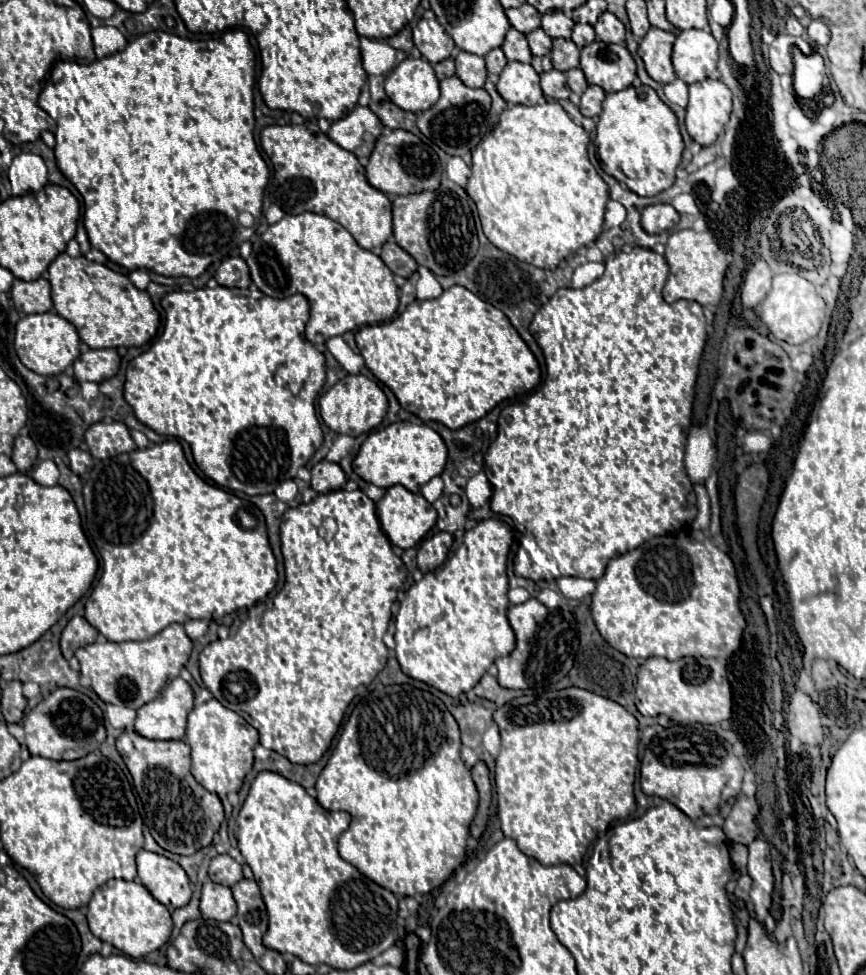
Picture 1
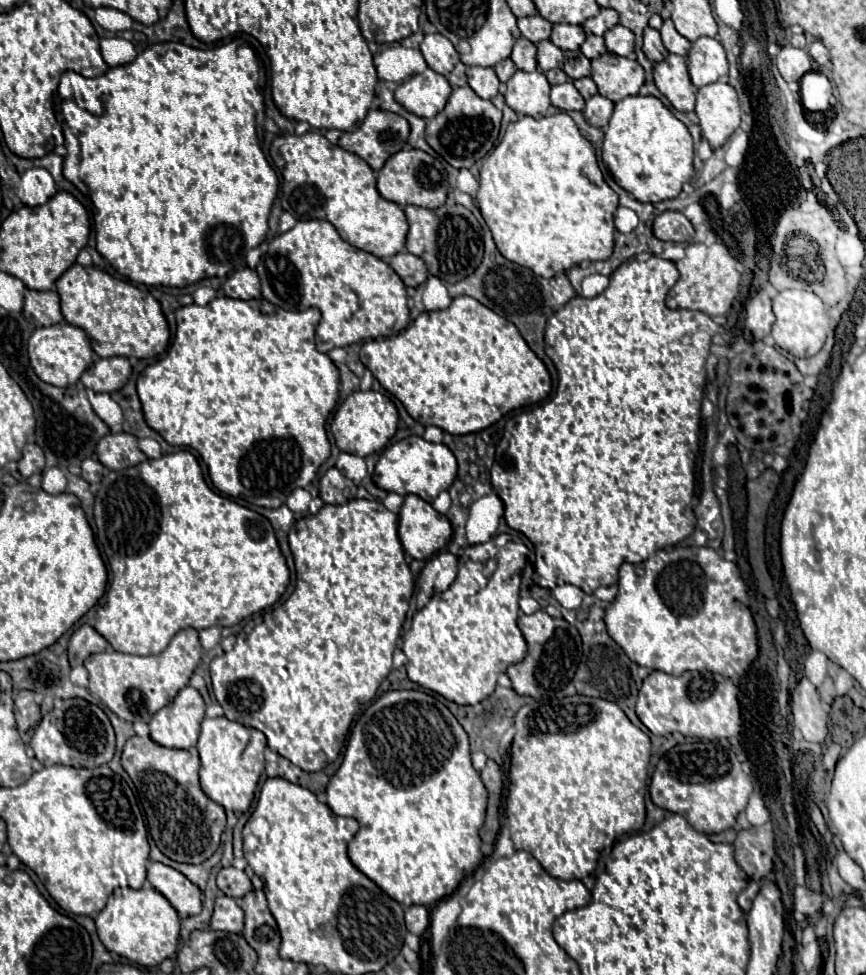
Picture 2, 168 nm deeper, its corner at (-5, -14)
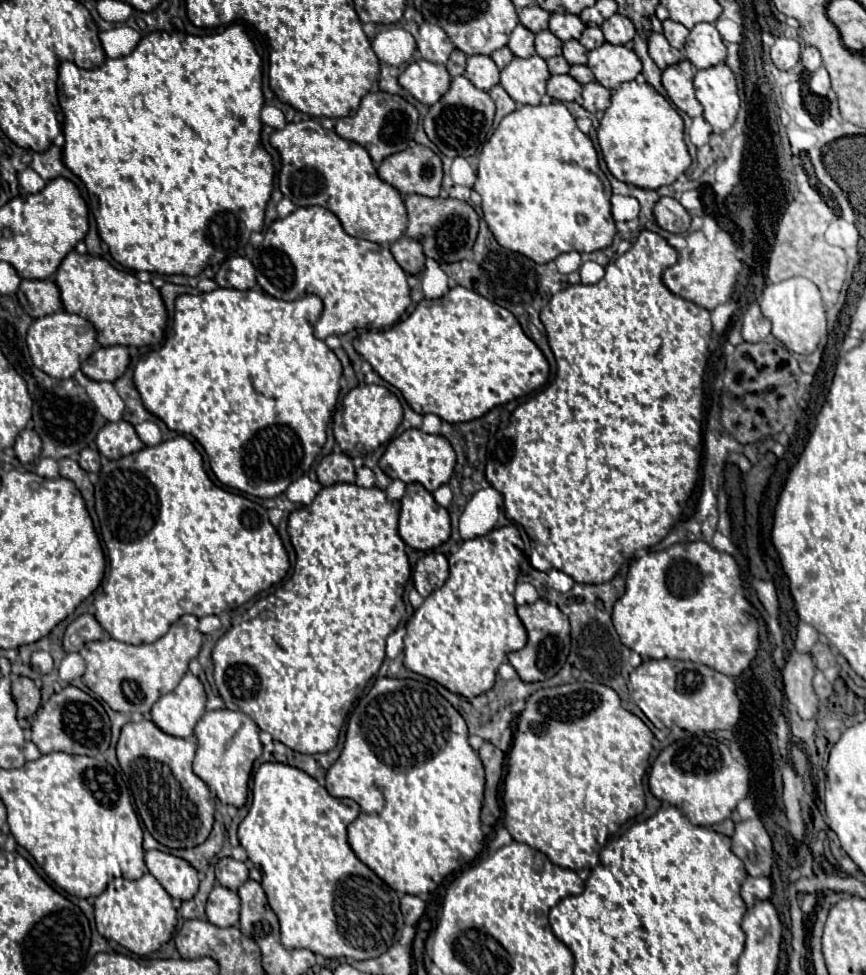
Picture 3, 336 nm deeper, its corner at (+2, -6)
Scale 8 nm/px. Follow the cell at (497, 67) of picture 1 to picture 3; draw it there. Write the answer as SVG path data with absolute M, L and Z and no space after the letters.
M503 46L503 48L499 48L497 52L493 52L491 58L495 60L495 64L497 64L499 68L505 68L505 66L513 60L513 54L511 54L511 50L509 50L507 46Z

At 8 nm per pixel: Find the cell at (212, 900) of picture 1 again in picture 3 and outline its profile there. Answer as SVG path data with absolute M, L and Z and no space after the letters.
M215 886L209 894L207 918L211 924L221 926L221 928L239 924L239 896L237 896L237 892L233 892L225 886Z

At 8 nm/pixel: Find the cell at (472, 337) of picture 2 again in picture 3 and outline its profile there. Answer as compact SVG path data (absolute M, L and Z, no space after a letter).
M463 286L437 300L421 300L413 314L387 330L361 332L353 346L383 380L401 390L417 414L437 414L453 424L481 418L495 406L527 396L549 378L547 358L525 336L517 318Z

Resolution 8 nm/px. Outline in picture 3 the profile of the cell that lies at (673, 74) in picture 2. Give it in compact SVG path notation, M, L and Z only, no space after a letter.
M685 60L685 62L677 64L677 66L669 66L667 70L663 70L661 80L663 80L663 86L665 86L669 98L673 100L673 104L679 110L683 110L691 118L703 114L703 106L695 98L693 66L691 66L689 60Z

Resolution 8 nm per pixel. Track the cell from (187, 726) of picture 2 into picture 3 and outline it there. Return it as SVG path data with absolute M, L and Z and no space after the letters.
M187 672L177 688L161 696L153 710L153 722L167 734L177 738L191 738L193 728L205 712L207 694L197 676Z

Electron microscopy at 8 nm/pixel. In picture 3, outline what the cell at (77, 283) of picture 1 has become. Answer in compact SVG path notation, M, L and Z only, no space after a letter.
M75 250L65 256L61 262L57 274L55 274L55 284L61 290L61 300L67 312L79 314L81 318L89 320L95 330L97 330L97 340L101 346L149 346L149 344L159 344L163 340L163 330L167 322L167 310L161 300L159 290L151 282L141 282L133 272L127 270L117 270L113 268L107 260L91 254L77 254Z

